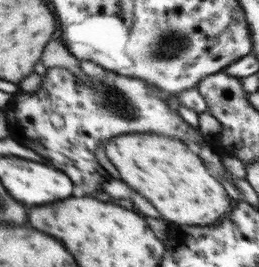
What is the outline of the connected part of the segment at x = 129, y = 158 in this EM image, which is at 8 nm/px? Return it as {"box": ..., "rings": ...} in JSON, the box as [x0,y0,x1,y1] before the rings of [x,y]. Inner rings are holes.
{"box":[105,133,231,225],"rings":[[[151,133],[119,135],[105,144],[105,153],[117,167],[121,179],[149,199],[163,219],[175,225],[213,225],[231,209],[231,198],[223,185],[209,175],[203,161],[179,139]]]}

